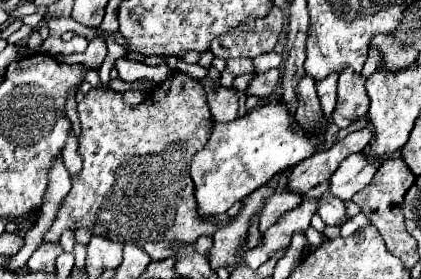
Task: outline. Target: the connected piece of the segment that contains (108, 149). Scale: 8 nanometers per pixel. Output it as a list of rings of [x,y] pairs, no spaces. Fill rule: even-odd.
[[[173,73],[167,81],[155,87],[139,107],[127,107],[121,93],[91,89],[77,109],[81,119],[79,153],[83,157],[83,171],[73,179],[73,187],[63,199],[59,213],[45,235],[45,243],[57,243],[65,229],[89,227],[95,235],[133,243],[147,251],[153,261],[161,261],[175,253],[169,249],[171,243],[195,243],[201,235],[211,237],[217,225],[199,217],[195,187],[189,177],[189,163],[207,143],[213,127],[201,81],[191,79],[185,73]]]

